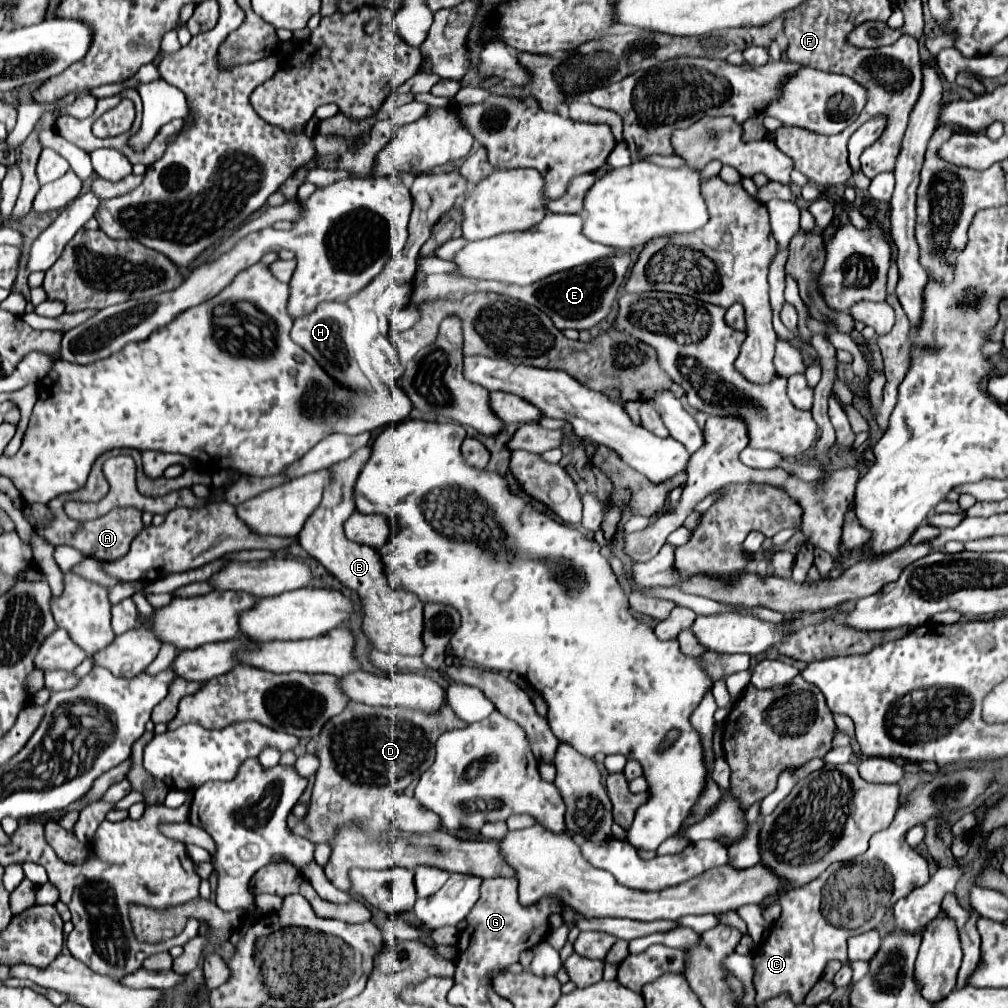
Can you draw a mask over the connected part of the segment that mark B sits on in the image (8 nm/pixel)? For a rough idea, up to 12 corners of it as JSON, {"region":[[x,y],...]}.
{"region":[[371,448],[337,482],[299,544],[363,600],[377,650],[421,656],[423,604],[387,582],[379,550],[349,540],[355,482]]}

